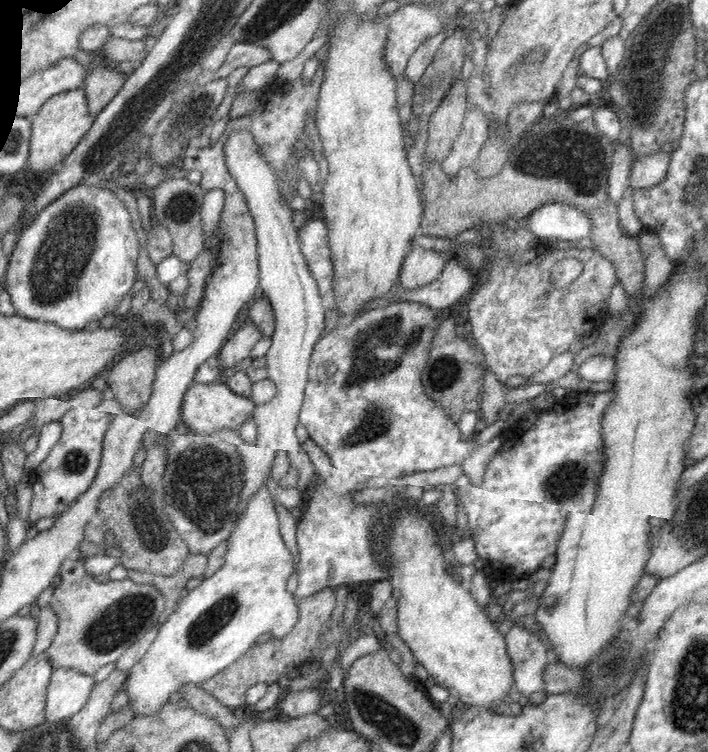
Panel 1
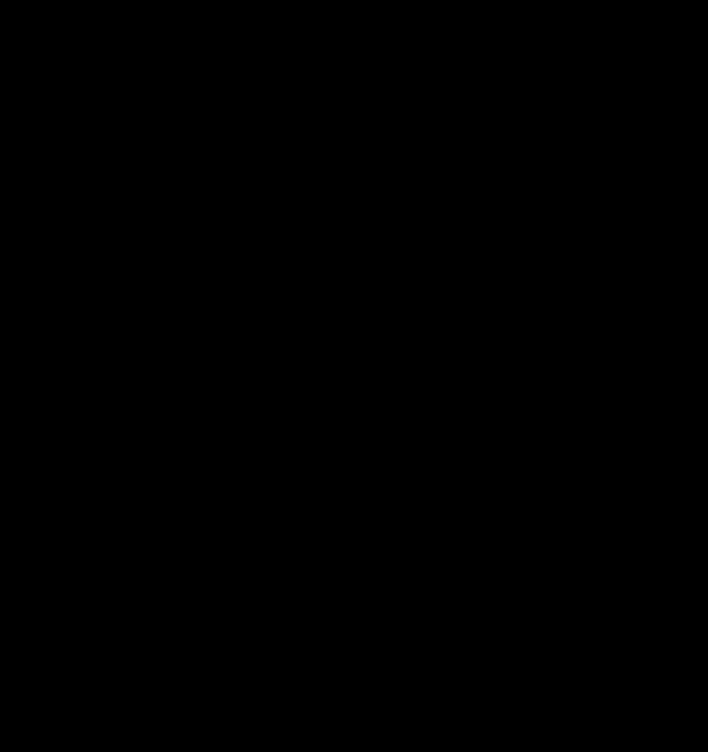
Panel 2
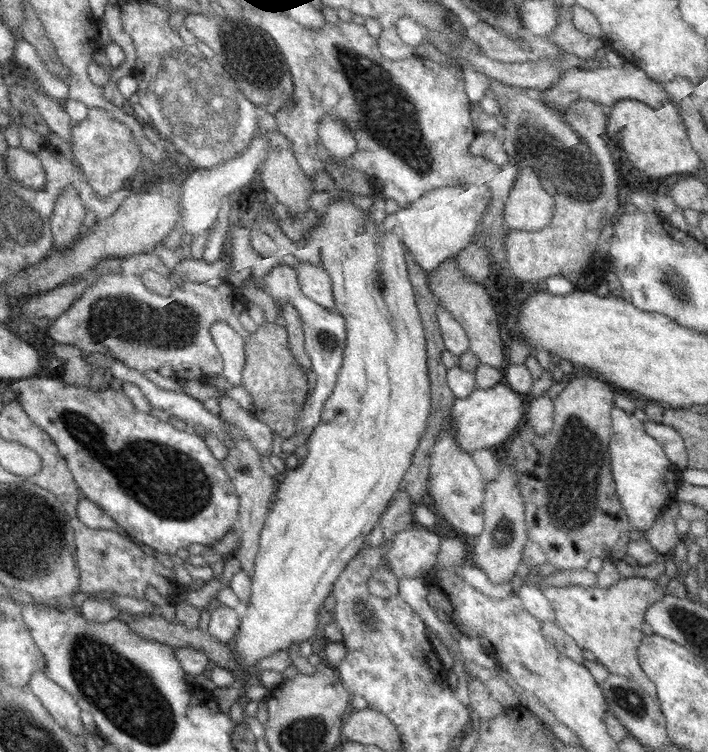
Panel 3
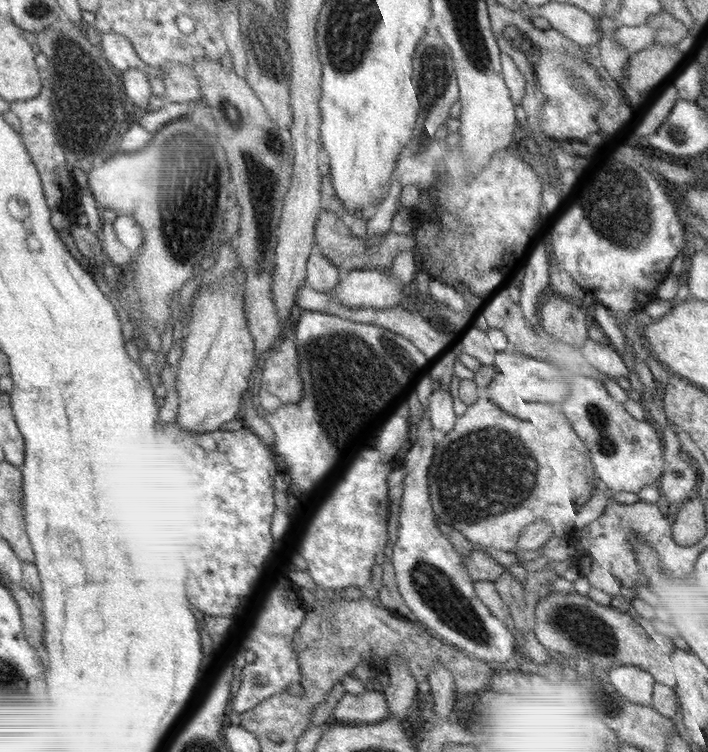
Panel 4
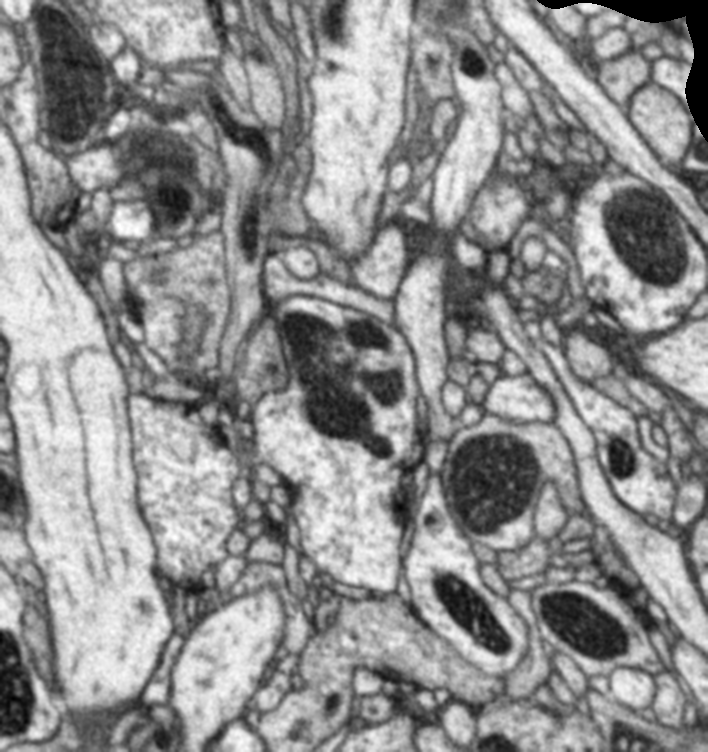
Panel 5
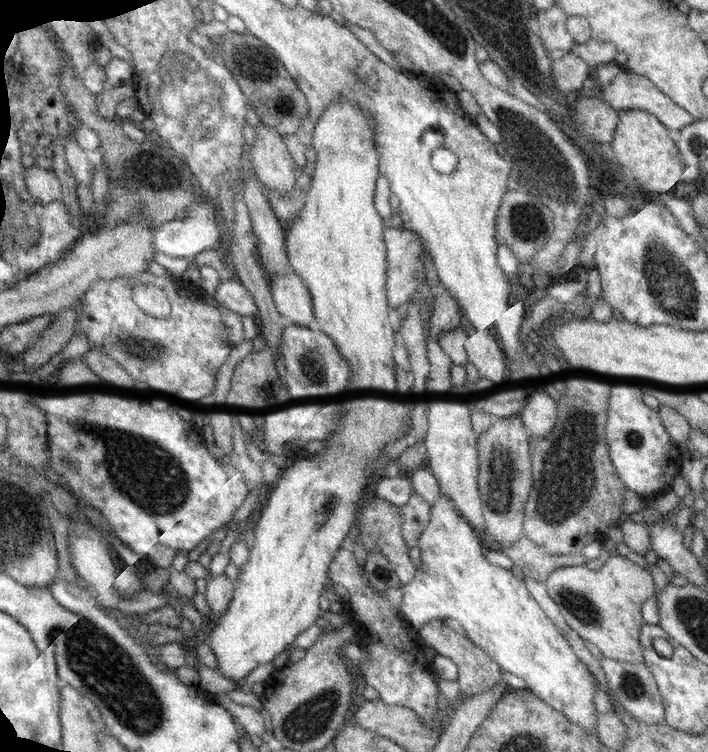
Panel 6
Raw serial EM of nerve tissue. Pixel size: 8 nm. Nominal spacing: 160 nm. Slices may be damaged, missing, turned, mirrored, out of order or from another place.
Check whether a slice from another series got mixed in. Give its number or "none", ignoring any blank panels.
none

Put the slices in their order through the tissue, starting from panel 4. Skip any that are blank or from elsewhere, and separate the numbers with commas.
4, 5, 1, 6, 3

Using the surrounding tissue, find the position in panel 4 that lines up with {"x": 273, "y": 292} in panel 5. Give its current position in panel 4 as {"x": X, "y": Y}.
{"x": 290, "y": 311}

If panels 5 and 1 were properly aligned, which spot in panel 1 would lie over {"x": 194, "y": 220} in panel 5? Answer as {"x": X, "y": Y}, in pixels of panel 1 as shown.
{"x": 523, "y": 222}

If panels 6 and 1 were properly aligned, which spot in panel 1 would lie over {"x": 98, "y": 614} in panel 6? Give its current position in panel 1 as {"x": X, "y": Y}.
{"x": 607, "y": 627}

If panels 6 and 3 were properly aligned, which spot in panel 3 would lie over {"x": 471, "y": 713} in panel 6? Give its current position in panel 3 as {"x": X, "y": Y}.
{"x": 472, "y": 726}

